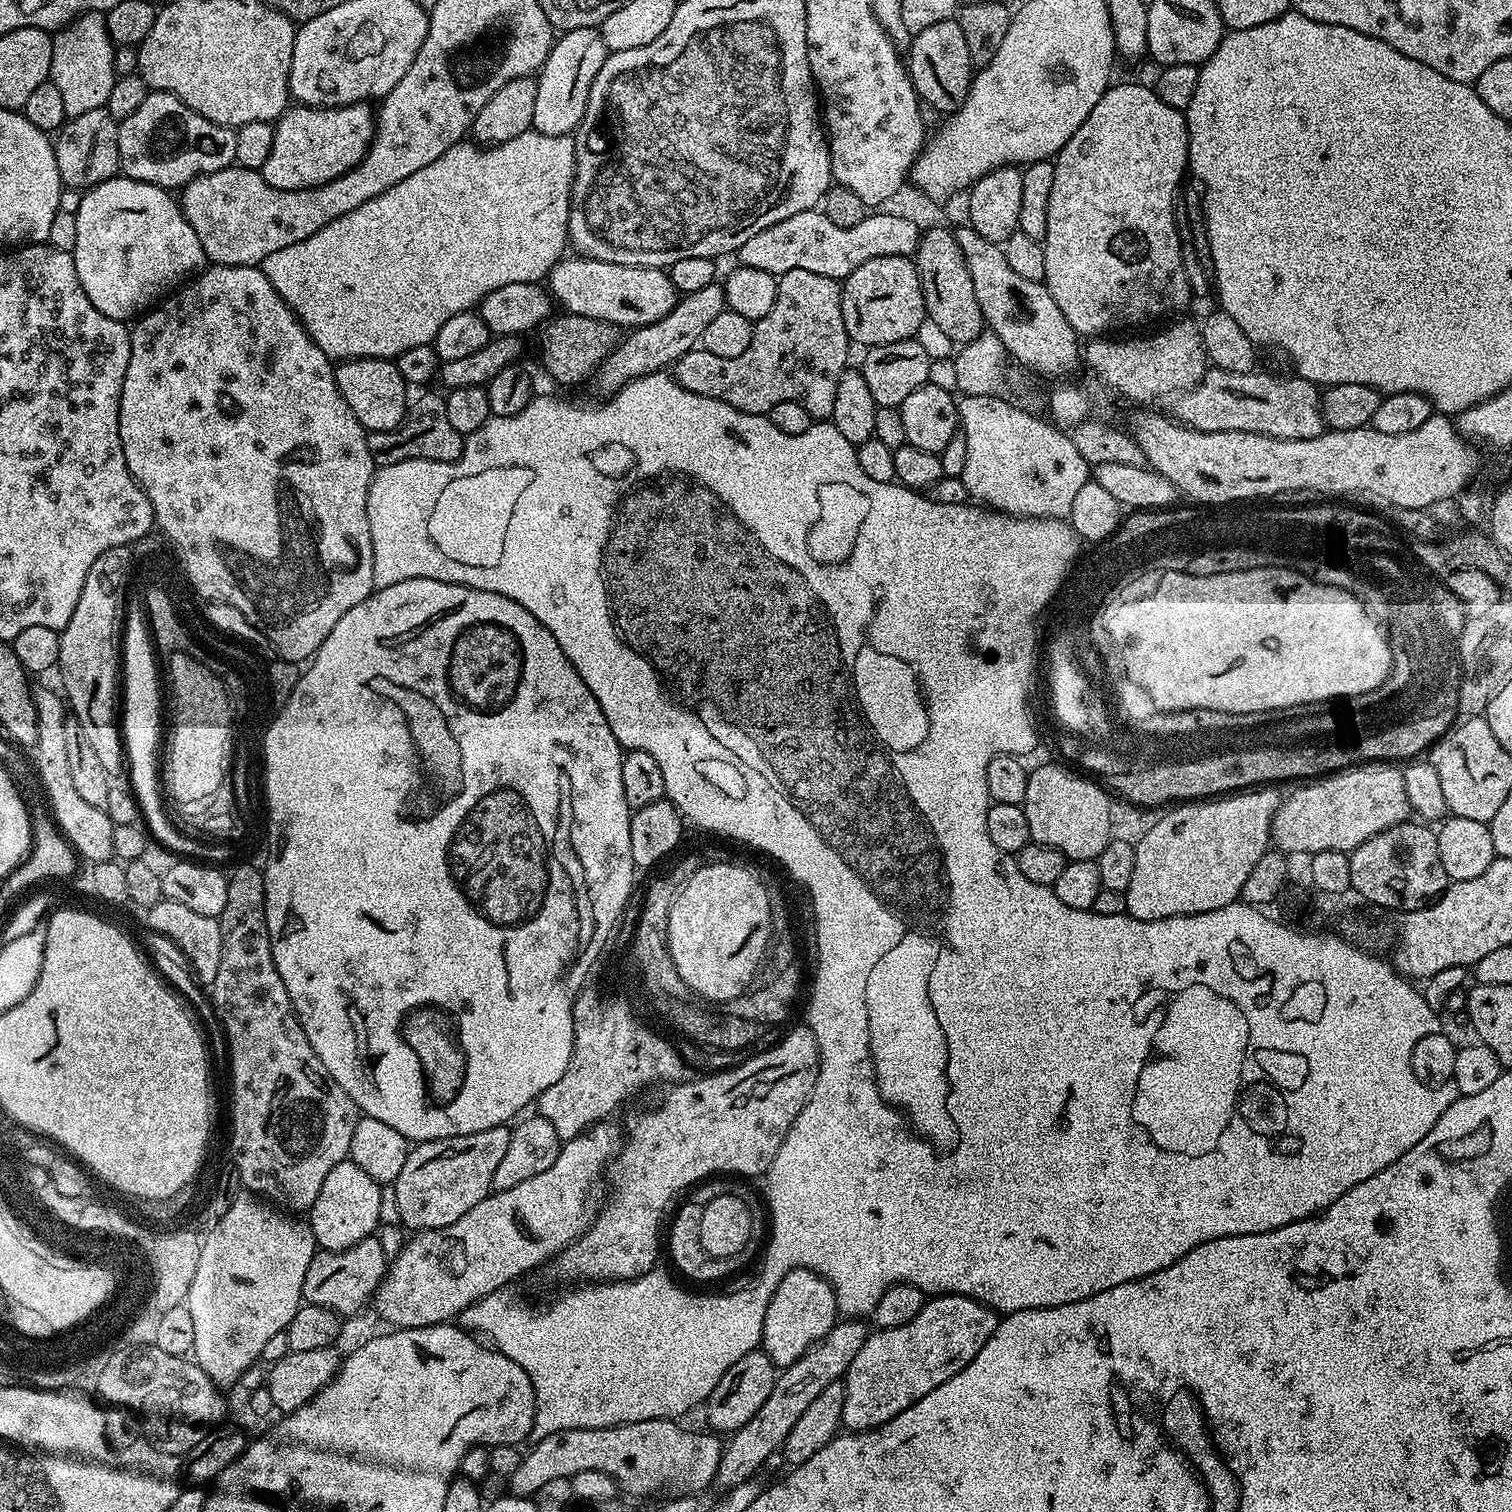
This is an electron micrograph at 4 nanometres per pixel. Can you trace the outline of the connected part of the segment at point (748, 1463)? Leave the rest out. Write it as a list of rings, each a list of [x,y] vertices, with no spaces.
[[[841,1319],[830,1330],[830,1334],[820,1339],[819,1344],[813,1344],[810,1351],[802,1354],[802,1358],[798,1358],[798,1362],[783,1369],[776,1377],[774,1390],[770,1390],[770,1398],[762,1402],[758,1414],[754,1414],[754,1418],[750,1418],[746,1426],[742,1426],[727,1437],[724,1452],[718,1462],[715,1483],[721,1484],[719,1487],[727,1490],[738,1486],[744,1480],[753,1479],[757,1475],[756,1471],[764,1468],[764,1463],[770,1454],[783,1449],[786,1434],[790,1434],[794,1422],[802,1418],[806,1406],[810,1406],[810,1402],[814,1402],[814,1398],[818,1398],[818,1393],[826,1390],[830,1382],[841,1379],[848,1371],[850,1362],[854,1362],[854,1354],[862,1350],[869,1335],[869,1325],[863,1319]]]

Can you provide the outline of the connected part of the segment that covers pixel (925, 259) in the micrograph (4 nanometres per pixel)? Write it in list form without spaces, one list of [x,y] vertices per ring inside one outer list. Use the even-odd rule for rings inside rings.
[[[932,228],[923,233],[916,248],[916,269],[922,282],[924,310],[927,319],[933,320],[945,332],[953,345],[968,344],[978,338],[986,328],[982,306],[974,294],[974,281],[970,278],[970,266],[962,258],[962,246],[958,246],[955,231],[948,228]]]

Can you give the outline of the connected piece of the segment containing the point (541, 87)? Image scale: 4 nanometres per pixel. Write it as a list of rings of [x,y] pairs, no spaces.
[[[595,28],[570,30],[553,43],[536,76],[532,119],[532,128],[535,131],[551,136],[572,136],[575,133],[586,114],[590,86],[594,78],[598,78],[598,70],[602,70],[602,62],[606,62],[608,53],[604,40]]]

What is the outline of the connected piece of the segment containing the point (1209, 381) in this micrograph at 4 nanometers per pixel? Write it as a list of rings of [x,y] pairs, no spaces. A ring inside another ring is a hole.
[[[1209,367],[1204,377],[1177,399],[1180,401],[1176,404],[1175,419],[1199,432],[1249,432],[1283,440],[1318,438],[1326,430],[1324,412],[1320,409],[1321,389],[1295,374],[1271,376],[1268,372],[1260,371],[1234,374],[1221,368]]]

